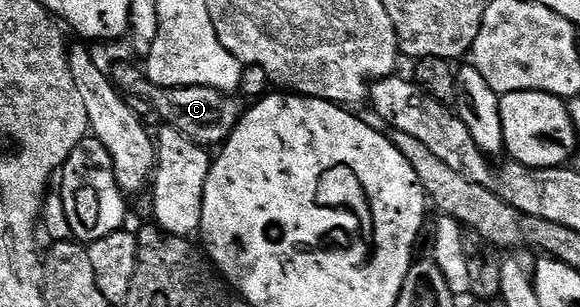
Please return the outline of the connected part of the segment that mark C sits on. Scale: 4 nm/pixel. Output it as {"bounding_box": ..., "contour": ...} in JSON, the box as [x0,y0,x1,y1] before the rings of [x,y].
{"bounding_box":[112,61,244,147],"contour":[[[122,61],[112,69],[112,80],[123,97],[134,103],[147,101],[154,108],[154,113],[162,125],[176,127],[176,131],[188,135],[192,143],[203,147],[218,147],[223,141],[227,141],[244,112],[244,105],[237,101],[238,97],[233,92],[204,86],[165,89],[164,86],[156,86],[149,80],[141,64],[133,65],[130,61]]]}

